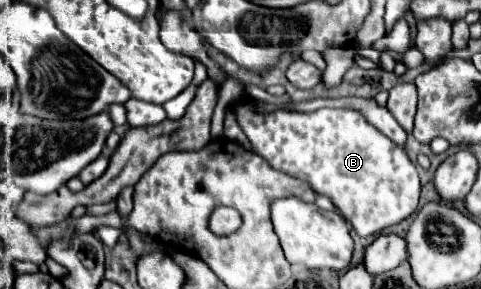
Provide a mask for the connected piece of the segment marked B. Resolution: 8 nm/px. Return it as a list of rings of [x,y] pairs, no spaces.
[[[256,100],[234,104],[238,122],[248,136],[254,154],[262,156],[274,170],[290,174],[298,180],[308,182],[316,194],[328,196],[334,208],[352,224],[358,236],[380,234],[384,228],[394,226],[408,218],[418,208],[420,198],[420,176],[416,164],[410,160],[404,146],[392,142],[378,128],[374,128],[360,110],[356,108],[320,108],[314,112],[290,112],[274,110],[262,114],[256,110]]]

